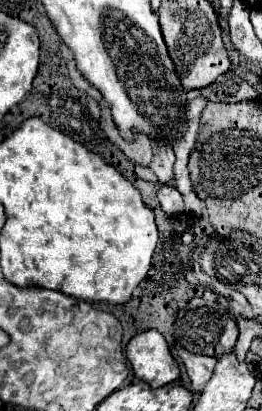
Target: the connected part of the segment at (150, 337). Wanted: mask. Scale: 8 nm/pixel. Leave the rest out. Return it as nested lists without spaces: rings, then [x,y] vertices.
[[[142,331],[134,335],[126,347],[126,357],[138,379],[146,381],[152,389],[164,387],[180,377],[178,363],[174,361],[166,339],[156,331]]]

